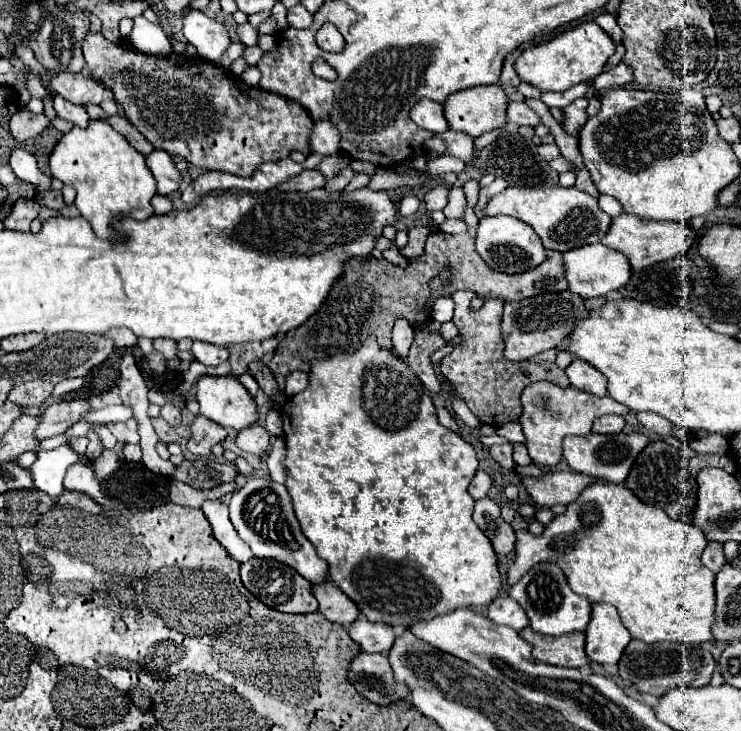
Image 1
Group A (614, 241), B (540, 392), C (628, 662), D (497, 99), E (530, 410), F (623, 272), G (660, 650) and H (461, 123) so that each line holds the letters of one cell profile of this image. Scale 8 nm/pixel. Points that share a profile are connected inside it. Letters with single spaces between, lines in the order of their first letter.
A
B E
C G
D H
F

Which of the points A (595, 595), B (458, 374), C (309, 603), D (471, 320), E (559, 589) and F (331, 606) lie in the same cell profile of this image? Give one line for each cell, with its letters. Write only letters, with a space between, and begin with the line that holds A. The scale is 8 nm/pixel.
A
B D
C
E
F

